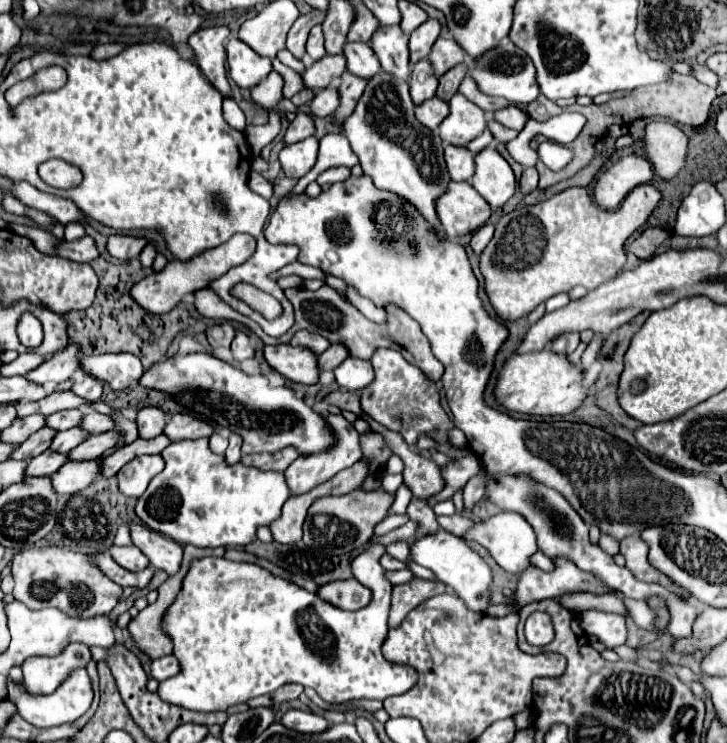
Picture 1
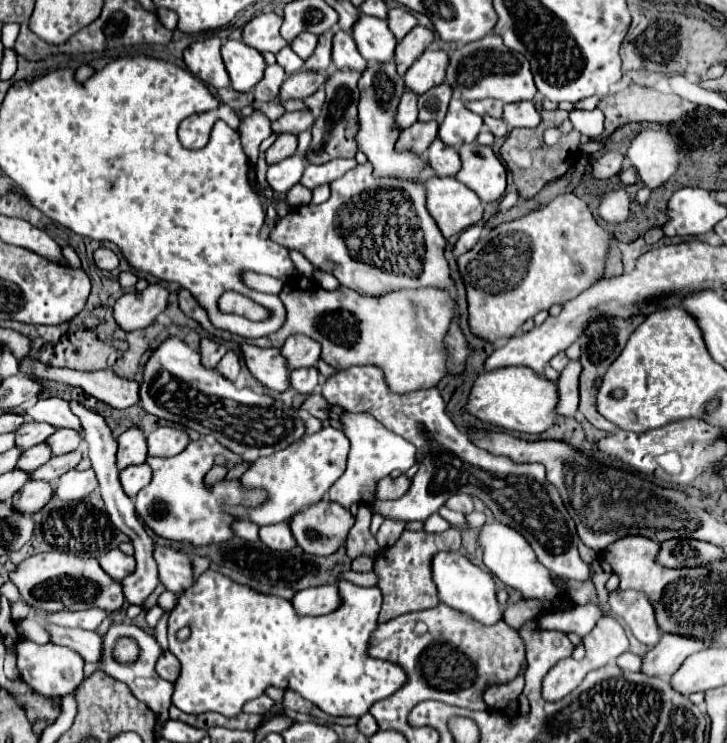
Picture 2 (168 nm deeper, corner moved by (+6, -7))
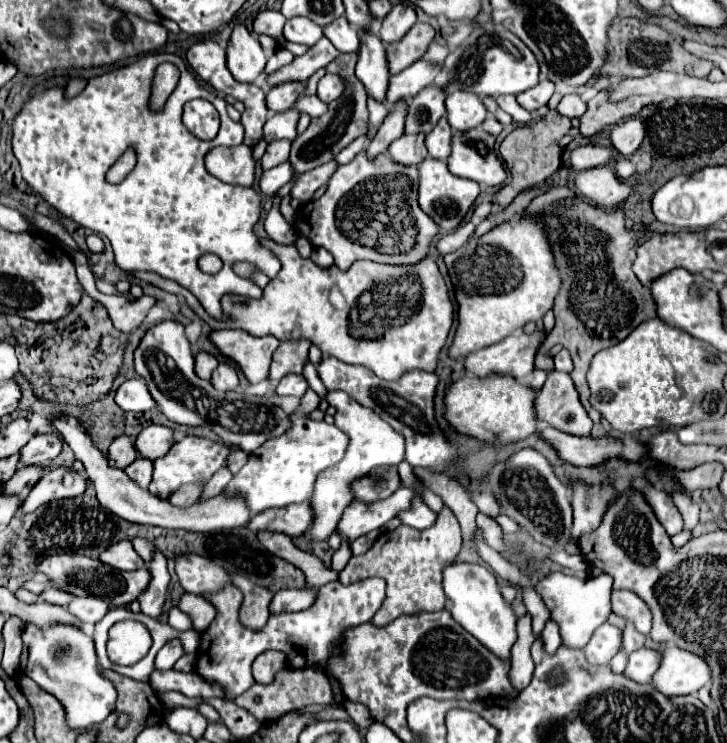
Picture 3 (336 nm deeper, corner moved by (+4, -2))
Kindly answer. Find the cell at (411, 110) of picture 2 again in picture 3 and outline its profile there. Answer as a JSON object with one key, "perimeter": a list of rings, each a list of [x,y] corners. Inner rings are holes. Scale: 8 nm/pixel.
{"perimeter":[[[407,100],[405,102],[395,102],[391,104],[391,112],[385,118],[385,122],[381,124],[377,136],[371,140],[371,144],[367,146],[367,156],[373,158],[381,152],[385,152],[389,148],[389,144],[393,140],[397,140],[399,136],[403,136],[403,120],[407,118]]]}

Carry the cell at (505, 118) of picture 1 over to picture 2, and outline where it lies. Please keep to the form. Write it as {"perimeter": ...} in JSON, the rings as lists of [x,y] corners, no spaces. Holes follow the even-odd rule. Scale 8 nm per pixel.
{"perimeter":[[[519,101],[509,103],[503,109],[503,119],[507,125],[513,127],[537,127],[541,123],[541,115],[535,107],[535,101]]]}

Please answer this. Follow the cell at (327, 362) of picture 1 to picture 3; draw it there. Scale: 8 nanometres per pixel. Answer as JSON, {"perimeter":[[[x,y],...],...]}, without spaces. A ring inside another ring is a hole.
{"perimeter":[[[291,374],[291,376],[283,376],[283,380],[277,386],[277,394],[279,396],[303,396],[305,390],[309,388],[307,380],[303,374]]]}

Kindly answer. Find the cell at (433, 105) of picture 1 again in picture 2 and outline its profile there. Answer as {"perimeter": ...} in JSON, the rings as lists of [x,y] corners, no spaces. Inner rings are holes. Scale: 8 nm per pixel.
{"perimeter":[[[417,121],[409,129],[401,131],[401,137],[397,139],[397,149],[411,151],[415,155],[423,155],[435,137],[437,137],[437,123],[435,121],[429,121],[429,123]]]}

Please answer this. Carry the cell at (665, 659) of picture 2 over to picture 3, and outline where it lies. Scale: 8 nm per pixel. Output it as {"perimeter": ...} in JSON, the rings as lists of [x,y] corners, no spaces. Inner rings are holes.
{"perimeter":[[[639,648],[633,654],[629,654],[629,664],[625,668],[625,676],[639,684],[651,682],[651,676],[655,674],[655,668],[659,668],[659,660],[663,658],[661,650],[655,648]]]}

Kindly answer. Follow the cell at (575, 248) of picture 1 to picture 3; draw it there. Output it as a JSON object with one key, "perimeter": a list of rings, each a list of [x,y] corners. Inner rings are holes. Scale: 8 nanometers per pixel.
{"perimeter":[[[517,216],[503,222],[495,230],[489,230],[481,238],[471,238],[463,248],[447,254],[445,264],[453,286],[457,286],[455,298],[459,302],[459,326],[449,348],[451,358],[465,358],[483,346],[507,338],[527,322],[539,320],[553,308],[563,284],[559,272],[555,272],[543,216]]]}

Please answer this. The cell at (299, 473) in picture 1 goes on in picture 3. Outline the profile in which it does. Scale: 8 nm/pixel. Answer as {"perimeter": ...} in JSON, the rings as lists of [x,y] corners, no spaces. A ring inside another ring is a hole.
{"perimeter":[[[291,414],[291,422],[293,426],[287,434],[267,440],[261,448],[249,454],[247,464],[223,490],[225,498],[241,498],[249,506],[251,516],[269,508],[283,508],[293,502],[309,500],[315,476],[331,468],[331,464],[339,464],[339,460],[343,460],[343,452],[347,452],[347,434],[343,434],[337,426],[323,420],[315,422],[309,420],[309,416],[297,414]]]}

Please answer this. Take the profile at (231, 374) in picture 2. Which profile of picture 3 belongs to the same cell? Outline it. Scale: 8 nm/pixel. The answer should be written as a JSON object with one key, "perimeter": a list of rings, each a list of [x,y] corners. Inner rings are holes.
{"perimeter":[[[221,362],[215,370],[213,370],[213,376],[211,376],[211,384],[221,390],[221,392],[227,392],[227,390],[235,390],[237,384],[239,384],[239,378],[237,378],[237,370],[231,362]]]}

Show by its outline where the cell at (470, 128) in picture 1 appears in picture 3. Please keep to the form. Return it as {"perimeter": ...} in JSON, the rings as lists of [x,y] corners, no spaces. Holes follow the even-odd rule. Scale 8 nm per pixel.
{"perimeter":[[[465,90],[449,92],[445,106],[447,106],[449,126],[457,132],[465,132],[465,130],[481,126],[487,116],[487,110],[485,110],[481,98],[473,92],[465,92]]]}

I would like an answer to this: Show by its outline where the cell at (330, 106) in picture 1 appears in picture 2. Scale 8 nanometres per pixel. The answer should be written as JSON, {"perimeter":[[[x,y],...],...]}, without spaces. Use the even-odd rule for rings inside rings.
{"perimeter":[[[295,111],[295,113],[283,113],[279,119],[275,119],[271,123],[273,133],[281,135],[281,133],[293,133],[299,135],[305,129],[311,129],[315,117],[311,111]]]}

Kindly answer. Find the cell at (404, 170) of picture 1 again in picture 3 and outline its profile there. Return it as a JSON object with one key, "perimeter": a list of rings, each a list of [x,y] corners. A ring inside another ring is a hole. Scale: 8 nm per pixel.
{"perimeter":[[[371,32],[361,34],[361,50],[357,60],[357,78],[365,84],[367,94],[381,104],[387,104],[389,88],[389,62],[385,44]]]}

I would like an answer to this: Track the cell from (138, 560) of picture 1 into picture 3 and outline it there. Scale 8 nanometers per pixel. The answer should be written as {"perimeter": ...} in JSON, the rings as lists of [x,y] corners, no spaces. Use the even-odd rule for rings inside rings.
{"perimeter":[[[123,540],[119,544],[111,544],[111,548],[101,552],[99,560],[113,566],[113,568],[117,568],[117,570],[139,570],[139,568],[145,566],[145,562],[133,550],[129,540]]]}

